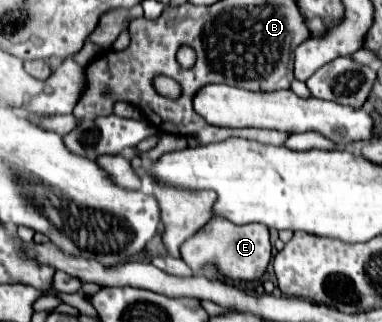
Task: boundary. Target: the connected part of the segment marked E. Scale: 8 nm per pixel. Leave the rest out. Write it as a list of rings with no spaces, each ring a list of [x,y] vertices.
[[[223,217],[209,219],[193,237],[189,237],[179,247],[181,259],[195,271],[201,273],[203,267],[213,265],[221,277],[229,281],[255,281],[261,279],[271,261],[269,229],[261,223],[233,225]]]

